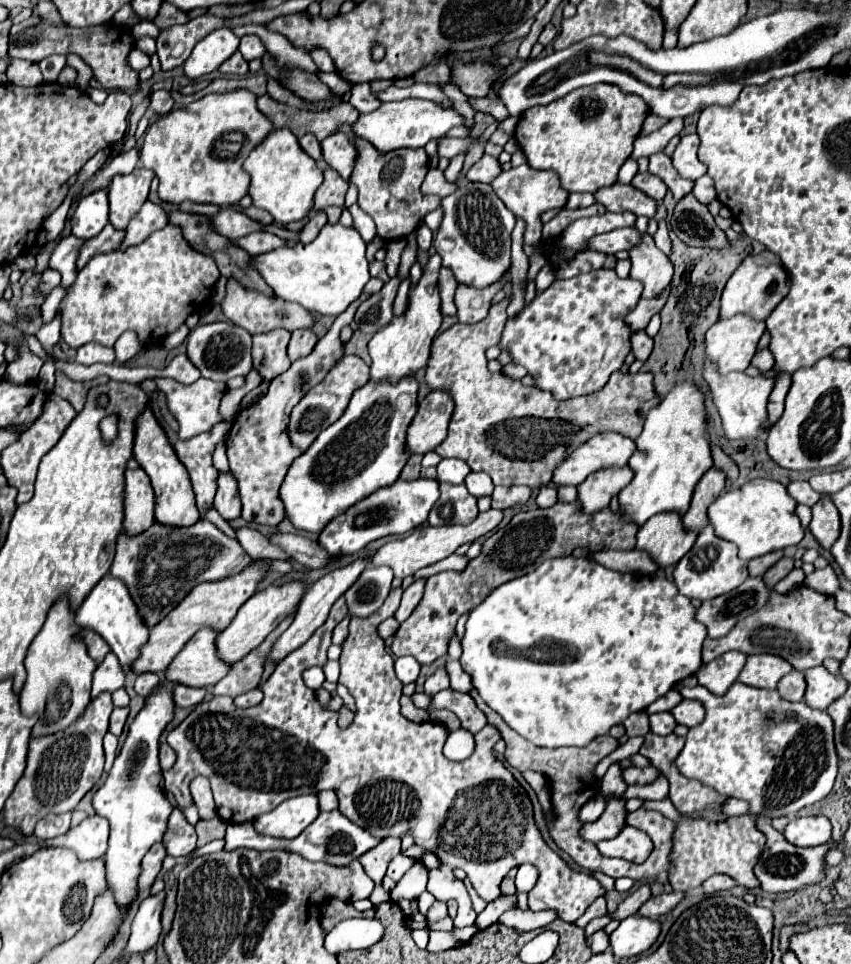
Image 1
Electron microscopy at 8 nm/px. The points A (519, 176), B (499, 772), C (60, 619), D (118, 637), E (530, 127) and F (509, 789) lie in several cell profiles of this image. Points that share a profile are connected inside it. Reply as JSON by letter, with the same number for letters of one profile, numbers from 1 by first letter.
{"A":1,"B":2,"C":3,"D":4,"E":5,"F":2}

